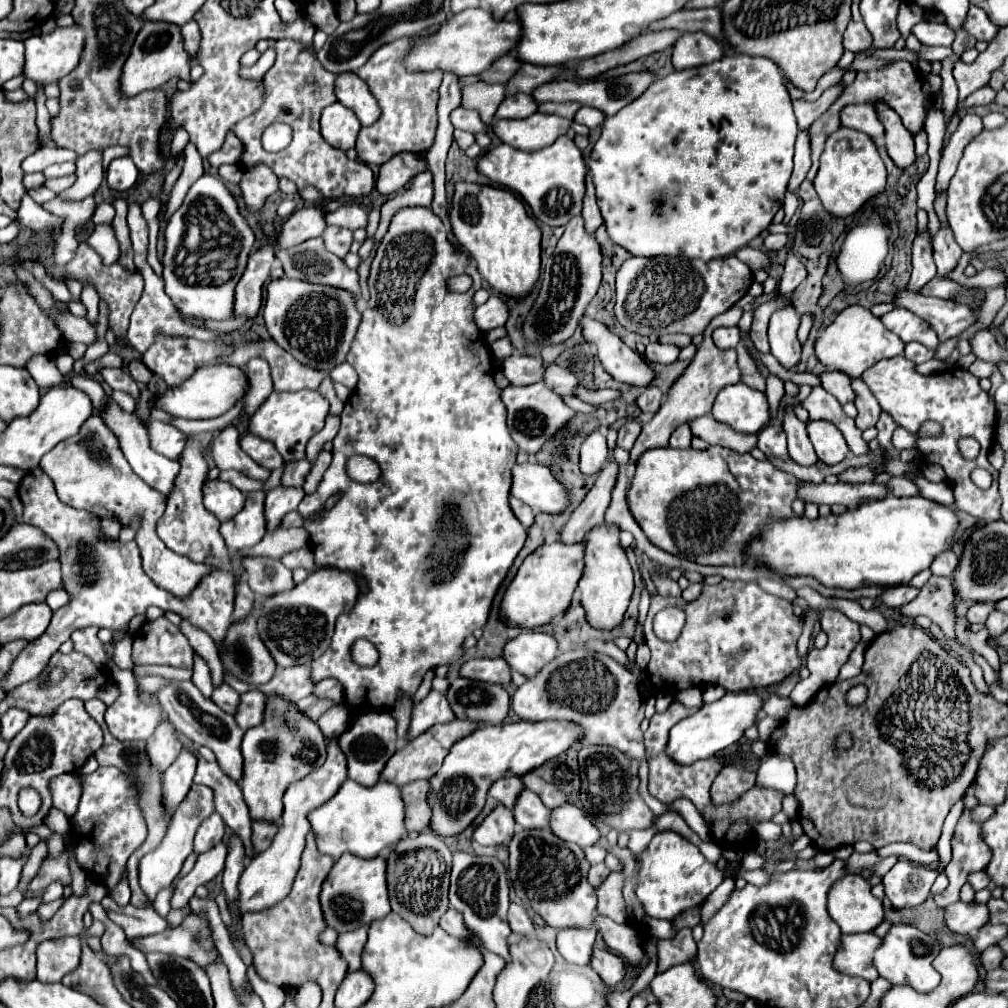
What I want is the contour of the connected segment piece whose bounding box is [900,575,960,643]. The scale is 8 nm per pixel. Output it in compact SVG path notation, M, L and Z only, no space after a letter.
M932 575L928 579L928 583L920 589L920 595L912 603L900 607L900 613L908 615L908 617L924 615L932 623L936 623L948 639L960 643L954 633L952 615L948 615L948 607L952 607L952 605L954 605L954 589L952 589L950 579Z

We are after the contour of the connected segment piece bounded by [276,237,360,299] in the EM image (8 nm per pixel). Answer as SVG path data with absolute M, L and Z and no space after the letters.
M322 237L308 239L288 249L278 249L276 257L282 261L286 277L320 285L344 287L352 291L356 299L360 299L358 273L352 271L340 257L326 251Z

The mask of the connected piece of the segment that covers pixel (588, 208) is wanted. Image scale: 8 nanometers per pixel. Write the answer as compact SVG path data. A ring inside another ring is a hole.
M586 177L586 195L584 195L582 217L584 217L586 233L594 235L596 229L602 225L602 215L600 215L600 209L598 209L598 205L596 205L596 195L594 195L594 187L592 187L590 177Z

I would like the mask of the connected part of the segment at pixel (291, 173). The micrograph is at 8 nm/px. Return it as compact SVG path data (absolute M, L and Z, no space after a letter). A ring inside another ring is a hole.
M278 39L276 41L276 63L272 69L264 75L264 87L266 97L264 105L256 115L250 115L248 119L242 119L232 129L236 137L242 139L246 151L242 165L252 167L254 163L266 163L276 175L284 175L292 179L298 187L298 191L306 187L316 187L326 199L332 197L362 197L368 195L374 187L374 175L372 169L362 161L352 161L342 153L340 149L334 149L328 145L320 135L320 115L322 109L336 103L334 95L334 83L336 73L326 71L320 61L316 59L314 45L304 45L294 39ZM270 123L288 123L294 131L294 137L290 145L278 153L266 153L260 145L260 135Z

